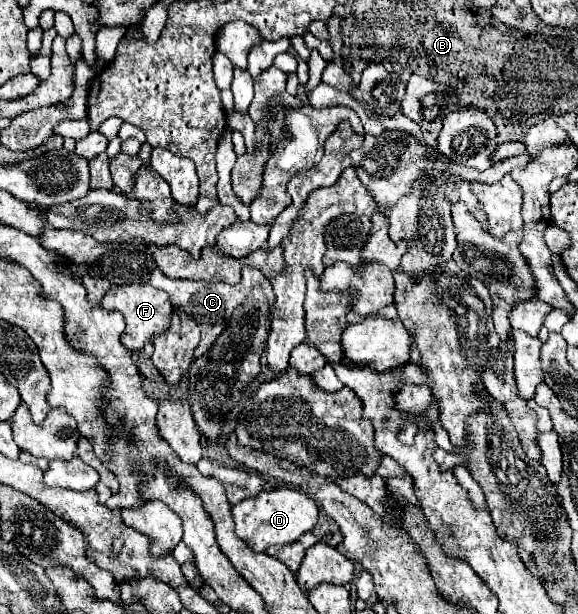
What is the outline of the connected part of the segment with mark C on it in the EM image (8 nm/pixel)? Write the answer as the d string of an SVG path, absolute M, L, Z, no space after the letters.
M247 266L243 268L241 282L235 284L235 286L231 286L227 282L219 282L219 280L217 282L209 282L209 280L179 280L179 278L169 278L159 268L151 272L149 284L153 284L155 288L165 290L171 296L171 304L181 304L185 308L187 316L193 318L195 322L199 322L199 326L201 326L201 342L195 348L195 358L203 356L215 344L217 336L225 330L227 320L233 314L235 306L239 306L243 302L243 298L247 296L254 286L260 286L264 290L264 294L267 294L267 302L271 306L274 306L275 303L275 295L273 290L271 290L271 282L265 278L261 270Z

